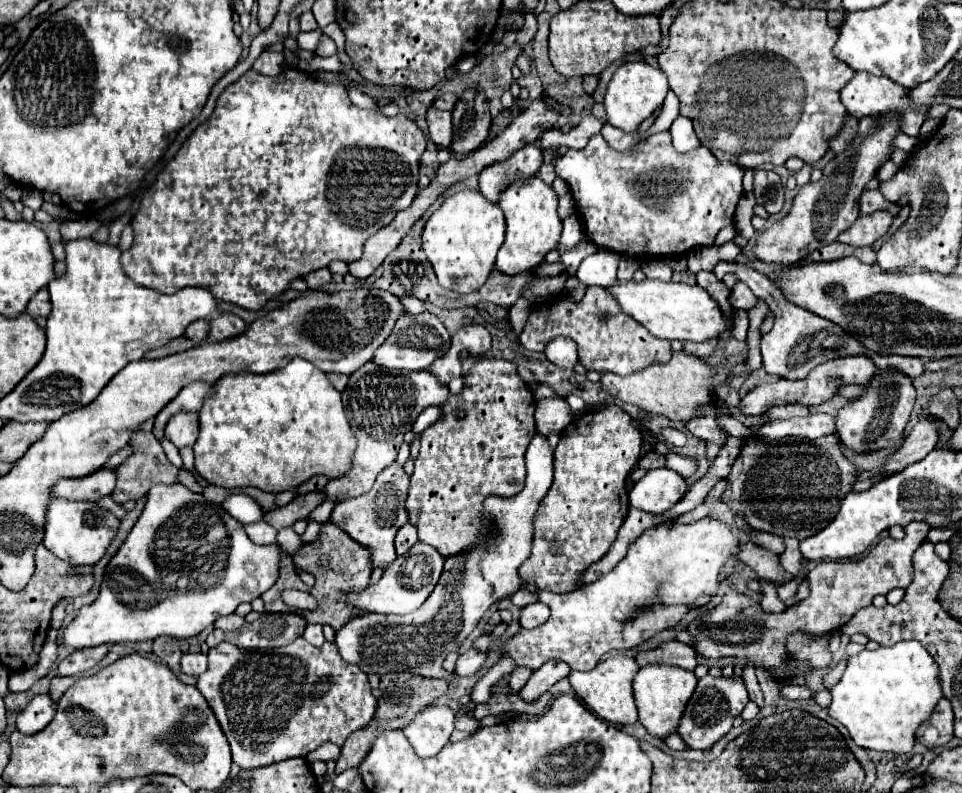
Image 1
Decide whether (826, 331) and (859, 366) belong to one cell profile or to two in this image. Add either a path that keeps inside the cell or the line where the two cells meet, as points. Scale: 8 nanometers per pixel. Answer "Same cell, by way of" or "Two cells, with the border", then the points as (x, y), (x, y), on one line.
Two cells, with the border (797, 380), (808, 377), (818, 365), (840, 357), (858, 355), (869, 357), (874, 362), (874, 365), (876, 365), (878, 371)

